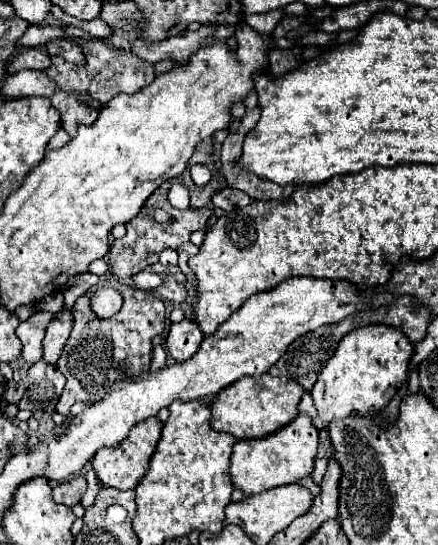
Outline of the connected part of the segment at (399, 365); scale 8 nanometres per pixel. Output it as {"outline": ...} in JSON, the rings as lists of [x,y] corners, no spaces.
{"outline":[[[367,325],[349,331],[337,345],[333,357],[327,361],[313,385],[313,401],[319,419],[327,425],[333,419],[347,417],[357,411],[359,415],[375,413],[383,409],[397,389],[407,383],[409,361],[413,357],[413,343],[405,337],[399,327],[389,325]]]}

